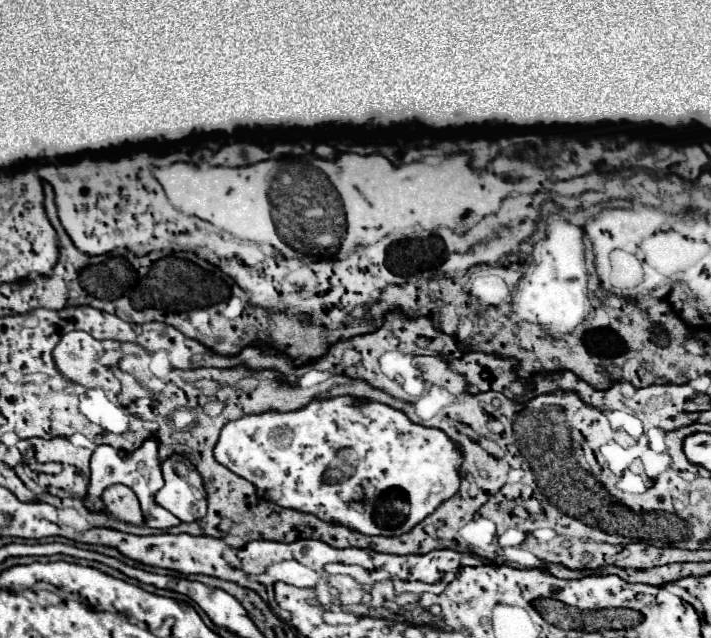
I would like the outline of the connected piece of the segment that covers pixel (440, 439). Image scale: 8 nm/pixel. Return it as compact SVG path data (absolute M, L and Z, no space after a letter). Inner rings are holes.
M351 396L315 400L295 412L265 412L233 420L223 426L219 440L213 448L213 456L219 464L231 468L237 476L253 482L253 486L257 488L257 496L261 494L259 498L283 508L313 514L323 522L343 524L347 528L353 528L355 532L369 536L401 536L413 530L443 500L451 498L459 490L461 454L445 432L413 424L403 412L393 410L385 404L355 400ZM341 448L351 448L355 452L357 470L345 482L327 484L323 482L323 472ZM367 480L373 482L373 498L369 498L363 490L363 484Z

